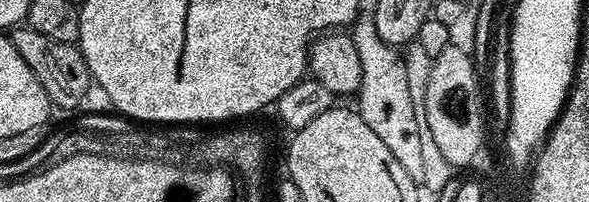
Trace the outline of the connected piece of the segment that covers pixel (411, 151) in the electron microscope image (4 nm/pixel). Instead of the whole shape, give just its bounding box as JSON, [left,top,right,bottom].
[352,17,424,181]

